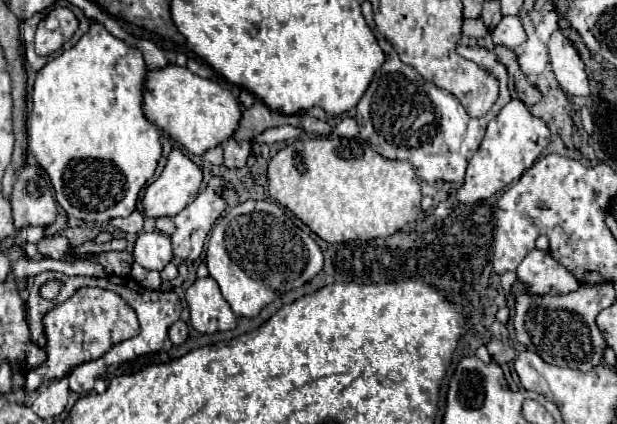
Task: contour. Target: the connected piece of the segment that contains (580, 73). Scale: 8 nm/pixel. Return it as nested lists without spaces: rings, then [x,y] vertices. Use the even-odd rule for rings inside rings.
[[[559,29],[549,39],[549,55],[553,73],[563,91],[569,95],[589,95],[585,65],[573,43]]]

